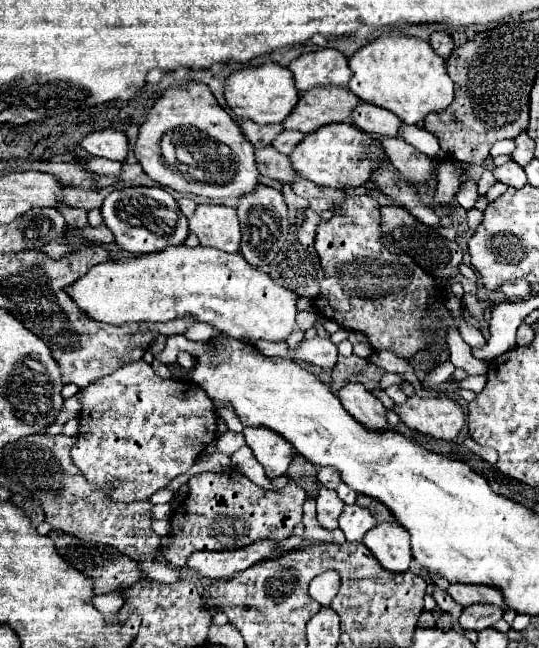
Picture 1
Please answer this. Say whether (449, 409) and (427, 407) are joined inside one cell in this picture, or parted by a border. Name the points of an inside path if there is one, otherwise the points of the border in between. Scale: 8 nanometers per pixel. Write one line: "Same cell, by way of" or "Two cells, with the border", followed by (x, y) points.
Same cell, by way of (438, 407)

